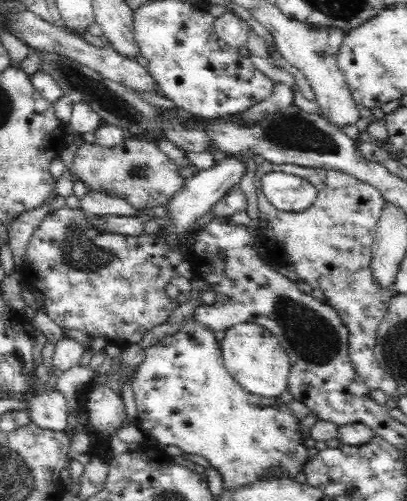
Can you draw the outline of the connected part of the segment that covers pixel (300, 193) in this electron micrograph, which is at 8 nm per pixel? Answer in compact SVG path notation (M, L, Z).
M275 172L264 175L261 187L267 203L283 213L299 213L312 205L318 192L307 180L293 174Z

